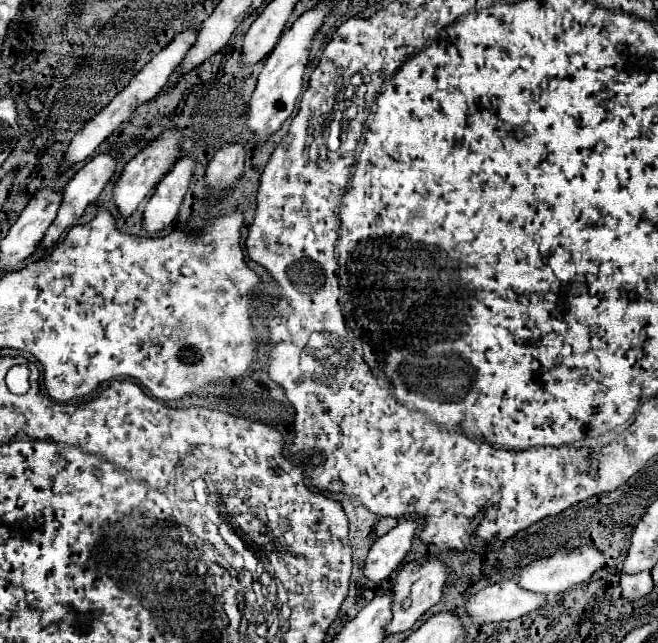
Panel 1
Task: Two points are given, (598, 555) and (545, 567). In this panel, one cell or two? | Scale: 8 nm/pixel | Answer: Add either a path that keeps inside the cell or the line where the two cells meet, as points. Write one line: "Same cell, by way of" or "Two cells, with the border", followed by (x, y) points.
Same cell, by way of (571, 563)

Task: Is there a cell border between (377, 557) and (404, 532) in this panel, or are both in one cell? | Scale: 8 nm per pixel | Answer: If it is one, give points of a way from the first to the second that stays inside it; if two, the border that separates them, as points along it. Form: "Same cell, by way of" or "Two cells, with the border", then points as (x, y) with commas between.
Same cell, by way of (377, 549)

